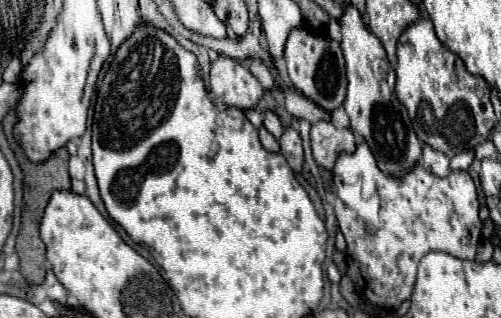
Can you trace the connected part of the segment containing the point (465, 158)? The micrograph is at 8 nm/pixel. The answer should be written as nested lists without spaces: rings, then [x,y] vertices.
[[[472,149],[462,151],[462,153],[458,153],[458,155],[454,155],[454,157],[450,159],[450,169],[452,169],[452,171],[466,171],[472,161],[474,161],[474,151],[472,151]]]

